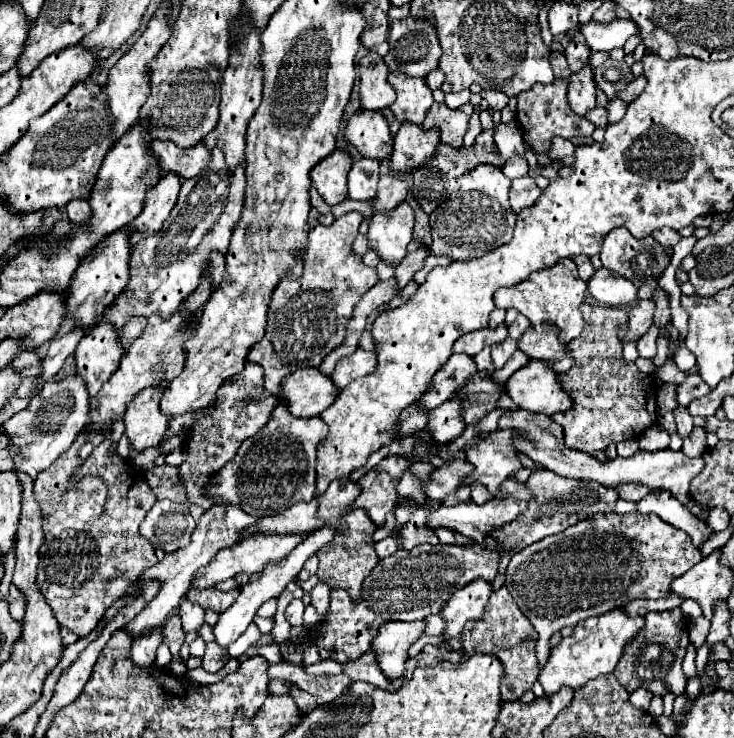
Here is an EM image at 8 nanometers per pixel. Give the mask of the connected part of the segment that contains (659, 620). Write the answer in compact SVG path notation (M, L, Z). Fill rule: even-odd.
M679 607L665 613L649 613L645 617L645 625L641 633L637 633L637 637L633 637L633 641L629 641L629 645L625 647L625 657L621 657L621 661L617 663L615 677L629 693L639 687L645 687L653 695L661 695L661 697L667 693L683 695L687 687L687 675L683 673L681 663L687 645L689 645L687 619L683 617Z

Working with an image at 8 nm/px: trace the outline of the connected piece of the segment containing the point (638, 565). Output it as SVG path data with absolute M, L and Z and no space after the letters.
M597 513L597 517L589 517L579 521L577 525L565 529L559 535L545 537L523 551L515 553L509 561L509 569L505 575L505 587L515 599L517 607L525 613L525 617L533 623L533 627L541 637L549 637L565 625L577 625L579 621L603 615L613 609L625 607L633 599L661 599L669 595L669 585L673 579L689 571L693 565L701 561L701 553L691 545L689 535L673 525L661 521L655 515L641 513Z

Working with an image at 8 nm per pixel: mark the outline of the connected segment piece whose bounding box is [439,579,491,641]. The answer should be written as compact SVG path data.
M481 579L465 585L465 589L455 591L439 613L445 621L445 629L441 633L443 641L457 637L467 621L481 619L489 595L491 595L491 585Z

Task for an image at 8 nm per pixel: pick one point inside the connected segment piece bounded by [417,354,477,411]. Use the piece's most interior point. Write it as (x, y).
(459, 368)

